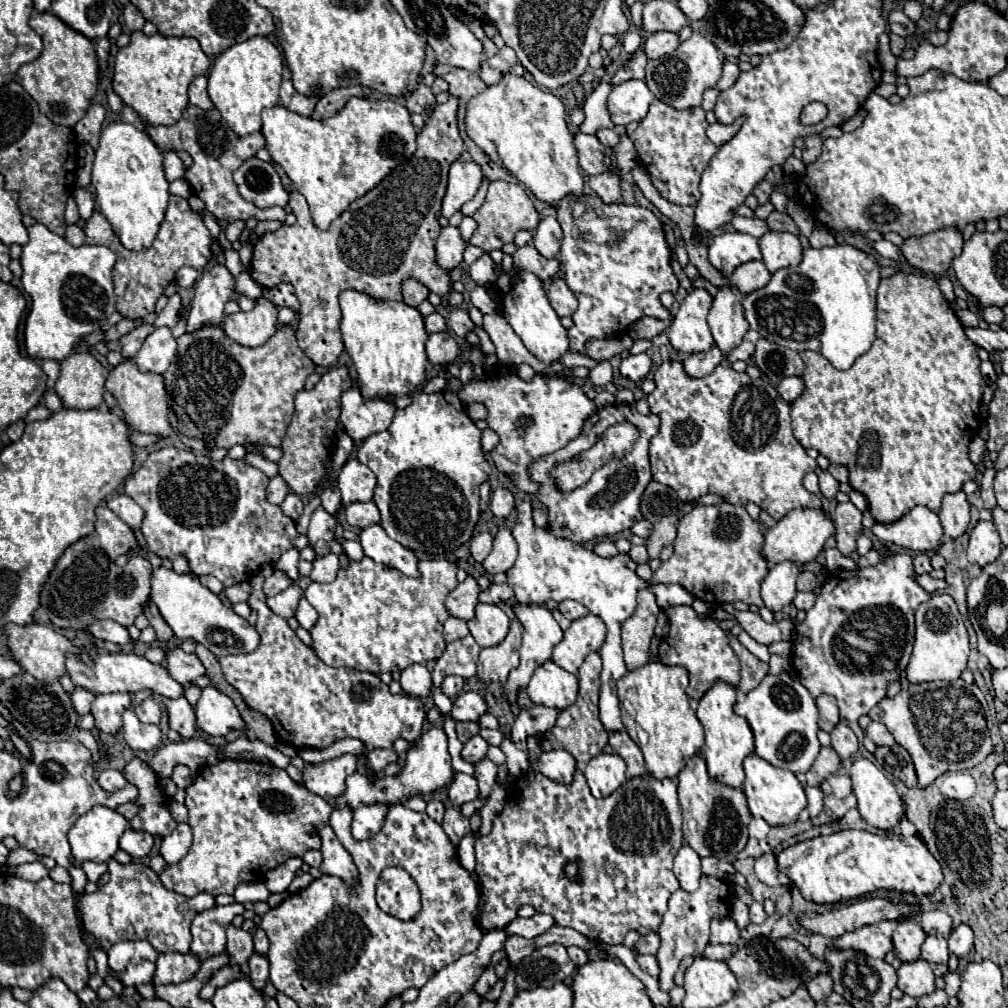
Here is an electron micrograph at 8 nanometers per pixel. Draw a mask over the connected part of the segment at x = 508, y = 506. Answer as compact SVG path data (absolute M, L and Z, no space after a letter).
M497 487L493 493L491 493L491 511L495 517L499 519L507 519L515 509L515 499L513 499L513 493L505 487Z

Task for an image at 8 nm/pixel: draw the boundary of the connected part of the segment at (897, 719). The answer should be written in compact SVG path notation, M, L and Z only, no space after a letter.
M963 679L911 685L891 699L885 697L877 707L879 709L869 711L869 717L881 721L895 741L909 751L915 763L919 787L931 785L945 771L971 769L993 751L983 693L977 685L967 685Z

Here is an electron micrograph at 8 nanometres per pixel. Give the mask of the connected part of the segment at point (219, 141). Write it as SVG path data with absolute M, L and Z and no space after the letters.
M187 105L187 109L183 111L181 119L175 125L145 125L145 133L155 141L155 145L163 151L187 151L193 157L193 165L187 169L185 179L189 181L189 185L193 187L193 193L205 201L207 211L217 217L219 221L227 221L233 223L237 219L249 219L249 217L257 217L259 221L263 219L277 219L277 221L285 221L285 211L281 207L269 207L269 209L257 209L253 203L245 201L239 193L237 193L237 185L233 183L233 171L247 161L249 157L253 157L263 145L265 139L261 133L251 133L247 137L239 137L237 133L231 131L231 127L221 119L221 113L217 109L201 109L197 105Z

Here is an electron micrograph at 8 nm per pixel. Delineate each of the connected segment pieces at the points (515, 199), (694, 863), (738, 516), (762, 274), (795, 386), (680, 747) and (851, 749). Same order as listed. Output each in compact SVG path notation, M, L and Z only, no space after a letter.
M491 181L487 197L483 205L475 211L473 219L477 221L477 229L469 243L481 247L483 251L501 249L503 245L511 243L517 231L533 231L539 225L539 213L533 207L533 201L525 193L525 189L519 183L507 183L507 181Z
M683 845L677 851L673 873L685 891L695 891L699 887L699 879L703 875L701 863L699 863L699 855L689 845Z
M729 503L699 505L679 521L677 539L673 541L675 553L653 571L647 583L675 583L699 599L713 597L715 605L743 601L747 605L765 607L759 593L761 581L769 573L769 563L761 553L763 545L761 525L749 517L745 507Z
M749 261L749 263L743 263L739 265L733 275L731 275L731 281L733 285L743 293L751 293L751 291L757 291L761 287L765 287L771 279L771 273L767 271L765 263L763 261Z
M785 377L783 381L779 381L779 385L777 385L777 391L779 391L779 395L785 399L785 401L795 401L799 395L801 395L801 391L803 391L803 379L801 377Z
M649 661L617 681L623 725L629 737L643 751L647 773L657 779L677 777L685 767L685 761L703 749L703 725L689 705L689 697L685 693L687 685L687 669L669 667L661 661Z
M837 723L831 731L831 747L841 759L849 759L857 751L857 737L845 723Z

